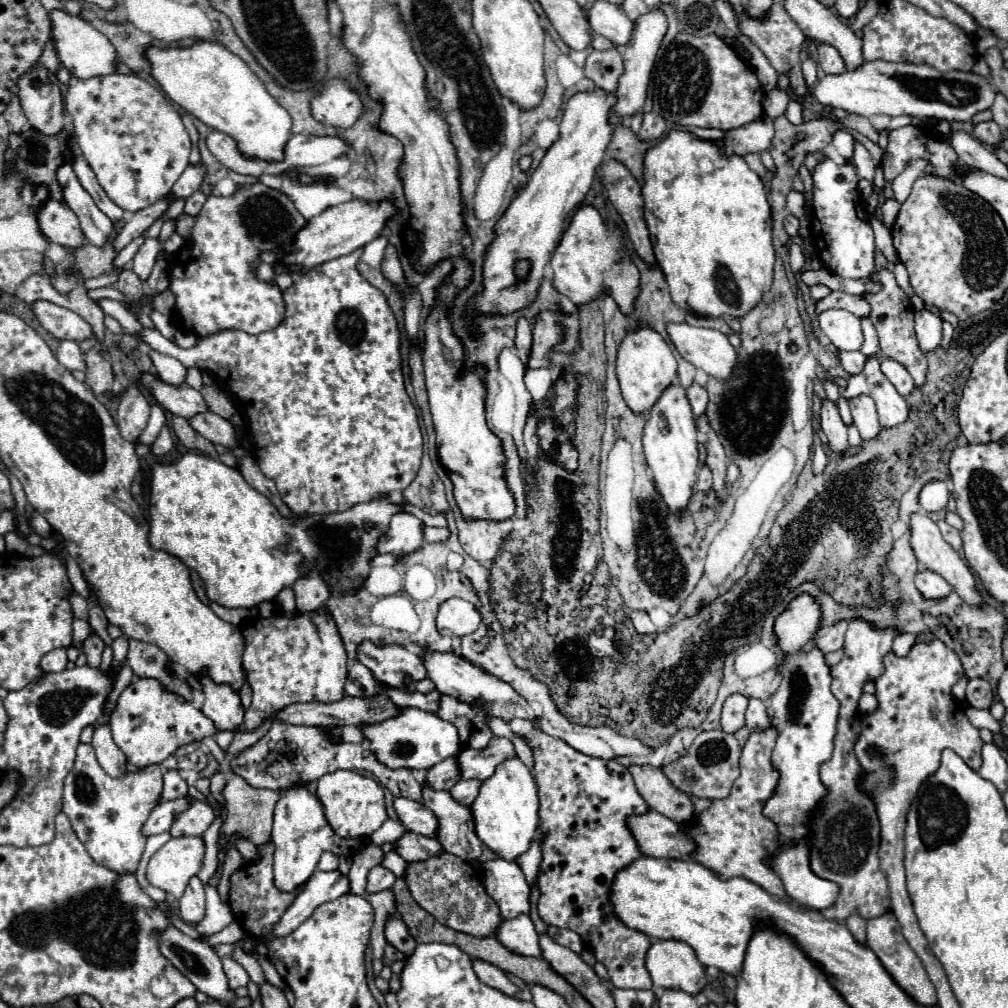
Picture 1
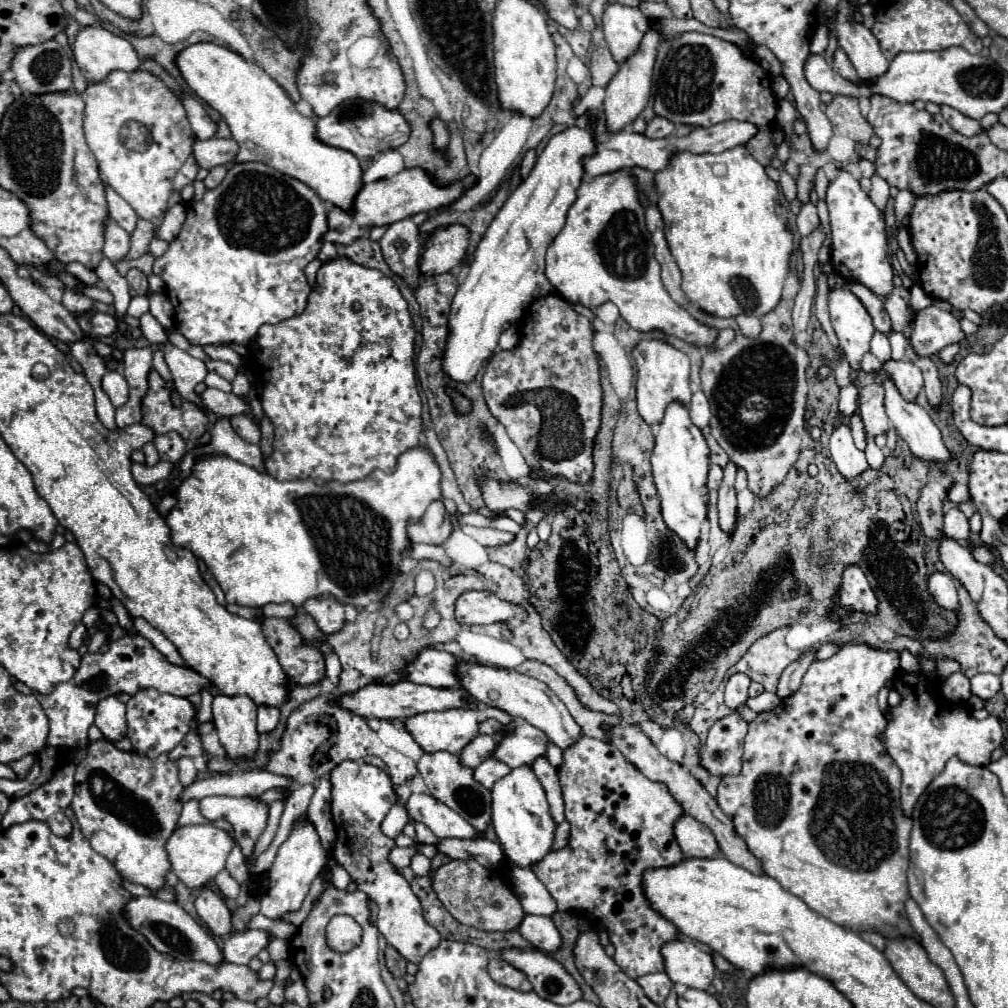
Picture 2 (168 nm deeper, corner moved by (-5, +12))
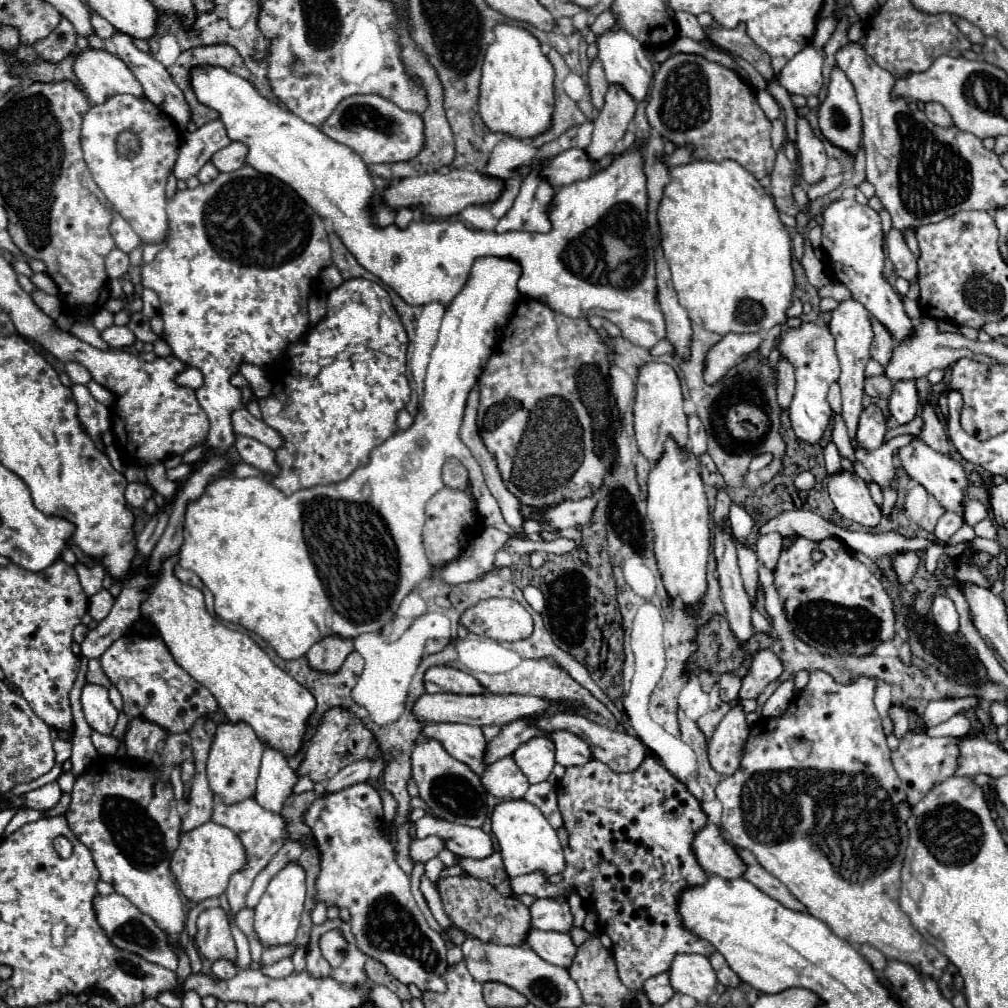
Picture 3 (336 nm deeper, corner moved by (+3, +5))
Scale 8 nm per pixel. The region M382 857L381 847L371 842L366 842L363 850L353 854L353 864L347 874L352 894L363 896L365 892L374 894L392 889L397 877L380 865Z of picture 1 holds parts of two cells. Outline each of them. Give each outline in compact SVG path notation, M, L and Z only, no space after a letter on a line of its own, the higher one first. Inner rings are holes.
M366 842L360 852L353 854L353 864L347 876L350 879L350 892L363 896L366 892L367 876L370 869L379 866L383 857L383 850L377 844Z
M382 865L374 866L370 869L367 876L366 892L374 894L375 892L382 892L382 890L392 889L396 876Z

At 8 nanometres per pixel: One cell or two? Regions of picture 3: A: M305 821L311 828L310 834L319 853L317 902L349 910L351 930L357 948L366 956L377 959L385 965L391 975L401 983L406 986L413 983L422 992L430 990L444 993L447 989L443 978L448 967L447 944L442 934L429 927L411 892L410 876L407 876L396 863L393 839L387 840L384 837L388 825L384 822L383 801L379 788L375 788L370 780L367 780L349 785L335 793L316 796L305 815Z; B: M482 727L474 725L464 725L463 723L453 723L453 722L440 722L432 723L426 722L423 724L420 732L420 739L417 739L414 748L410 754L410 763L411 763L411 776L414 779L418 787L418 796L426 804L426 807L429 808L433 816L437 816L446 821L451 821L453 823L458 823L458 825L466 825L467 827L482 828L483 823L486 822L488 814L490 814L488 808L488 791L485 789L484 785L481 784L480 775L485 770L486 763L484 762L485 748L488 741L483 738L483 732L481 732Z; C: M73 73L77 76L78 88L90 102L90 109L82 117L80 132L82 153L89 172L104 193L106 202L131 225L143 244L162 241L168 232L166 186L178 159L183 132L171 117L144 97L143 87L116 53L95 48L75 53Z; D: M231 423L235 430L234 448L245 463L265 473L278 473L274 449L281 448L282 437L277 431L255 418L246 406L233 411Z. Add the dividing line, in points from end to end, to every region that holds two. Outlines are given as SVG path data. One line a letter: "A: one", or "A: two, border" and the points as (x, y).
A: one
B: two, border (421, 737), (433, 737), (453, 757), (466, 764), (479, 776)
C: two, border (143, 97), (135, 96), (132, 93), (117, 93), (100, 103), (90, 104)
D: two, border (236, 434), (252, 436), (273, 449)

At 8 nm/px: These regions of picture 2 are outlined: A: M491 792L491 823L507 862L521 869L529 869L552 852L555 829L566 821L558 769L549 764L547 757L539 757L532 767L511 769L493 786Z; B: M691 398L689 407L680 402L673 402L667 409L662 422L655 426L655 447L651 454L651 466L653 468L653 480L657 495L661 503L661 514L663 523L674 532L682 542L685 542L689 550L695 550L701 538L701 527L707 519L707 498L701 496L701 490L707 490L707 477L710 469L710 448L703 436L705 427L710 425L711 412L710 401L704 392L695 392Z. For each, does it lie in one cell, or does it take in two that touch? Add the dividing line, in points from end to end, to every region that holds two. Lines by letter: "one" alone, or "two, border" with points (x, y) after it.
A: two, border (532, 767), (532, 772), (544, 791), (550, 813), (557, 824)
B: two, border (688, 407), (690, 420), (702, 431)

